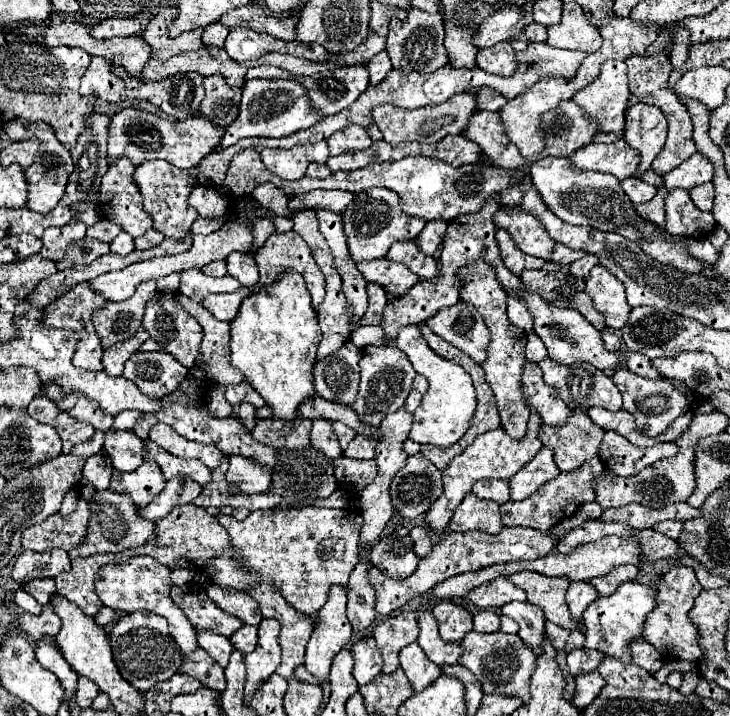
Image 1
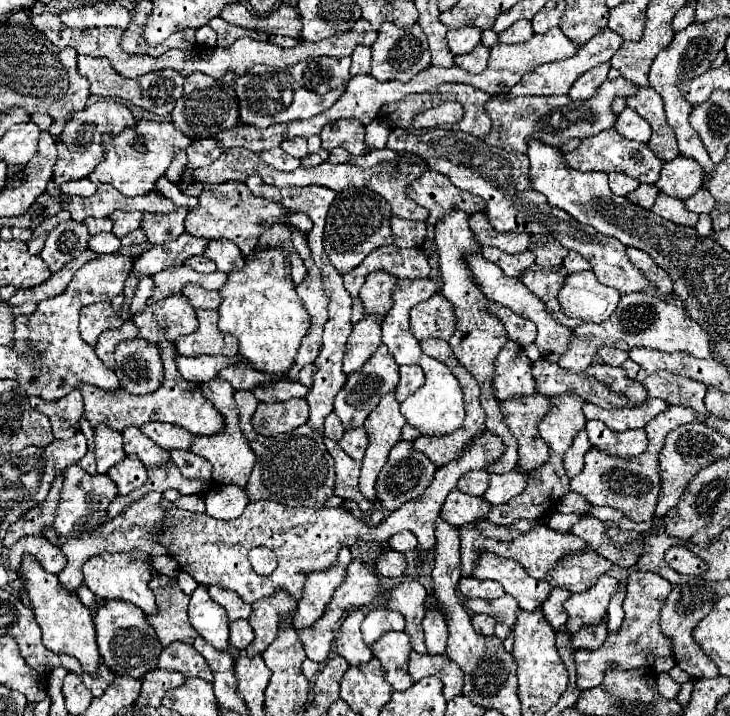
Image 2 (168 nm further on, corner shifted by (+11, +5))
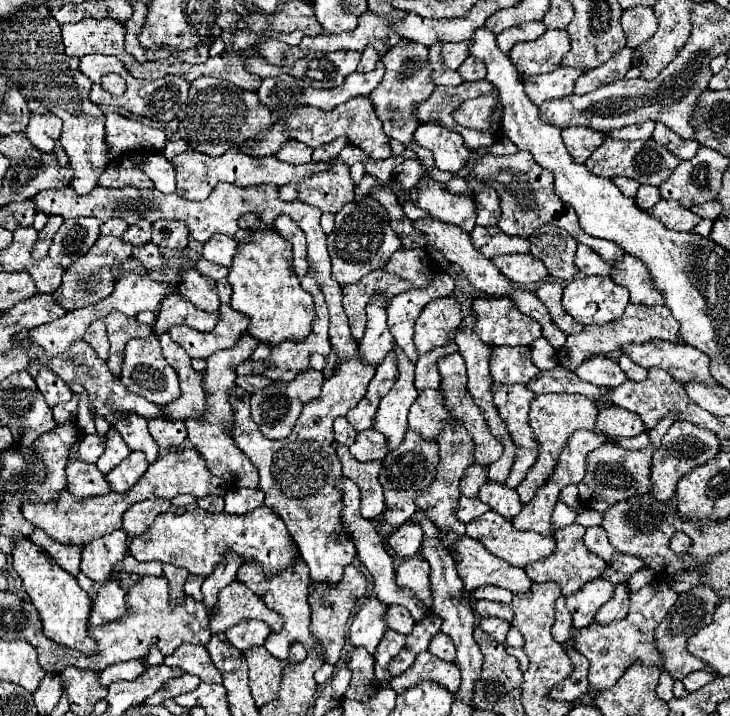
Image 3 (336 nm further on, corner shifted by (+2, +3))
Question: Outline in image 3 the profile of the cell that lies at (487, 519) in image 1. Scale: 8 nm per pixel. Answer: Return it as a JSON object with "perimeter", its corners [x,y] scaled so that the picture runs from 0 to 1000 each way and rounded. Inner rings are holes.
{"perimeter":[[[630,694],[630,700],[627,700],[627,714],[625,714],[625,722],[627,722],[627,728],[633,728],[633,730],[644,730],[644,728],[649,728],[652,722],[658,722],[660,716],[666,716],[666,714],[671,714],[671,708],[666,705],[666,703],[660,703],[658,697],[644,697],[644,694]]]}

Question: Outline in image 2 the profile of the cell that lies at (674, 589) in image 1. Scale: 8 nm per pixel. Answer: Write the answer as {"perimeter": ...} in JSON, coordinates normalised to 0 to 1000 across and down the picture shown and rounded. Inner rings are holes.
{"perimeter":[[[867,797],[859,809],[859,831],[853,839],[856,865],[848,878],[848,884],[837,884],[826,904],[818,909],[790,909],[788,912],[788,932],[790,932],[790,959],[796,965],[823,957],[826,940],[832,934],[873,934],[895,929],[900,918],[919,915],[919,898],[905,887],[903,876],[903,853],[911,845],[911,837],[916,834],[916,825],[922,823],[922,814],[908,809],[900,800],[892,797]]]}

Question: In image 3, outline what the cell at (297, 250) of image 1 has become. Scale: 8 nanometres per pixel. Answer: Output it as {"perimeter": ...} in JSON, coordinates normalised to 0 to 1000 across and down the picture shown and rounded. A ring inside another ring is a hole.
{"perimeter":[[[381,300],[375,309],[375,320],[403,342],[403,378],[414,390],[422,378],[422,365],[419,365],[419,331],[414,320],[395,303],[395,300]]]}

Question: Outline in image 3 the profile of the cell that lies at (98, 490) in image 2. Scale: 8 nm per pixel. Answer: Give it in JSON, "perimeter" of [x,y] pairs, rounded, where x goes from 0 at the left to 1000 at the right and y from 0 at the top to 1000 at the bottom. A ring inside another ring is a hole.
{"perimeter":[[[101,616],[101,624],[96,627],[93,647],[90,647],[90,669],[93,669],[93,686],[107,694],[132,694],[132,691],[145,691],[151,689],[151,677],[145,675],[142,663],[134,658],[129,647],[115,647],[104,641],[107,630],[107,616]]]}

